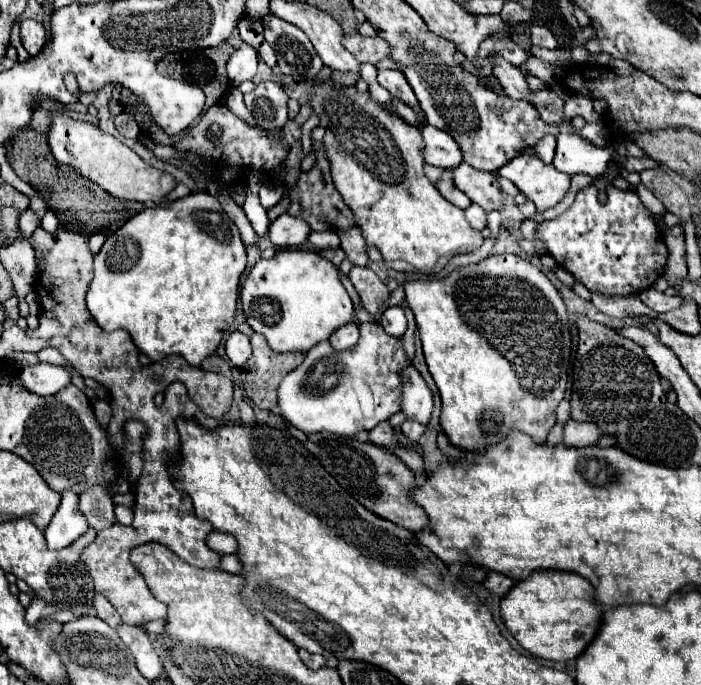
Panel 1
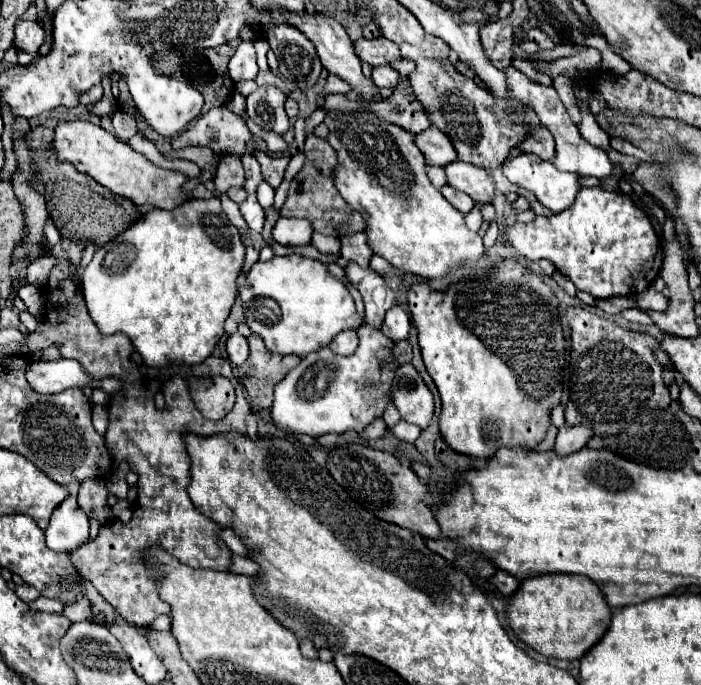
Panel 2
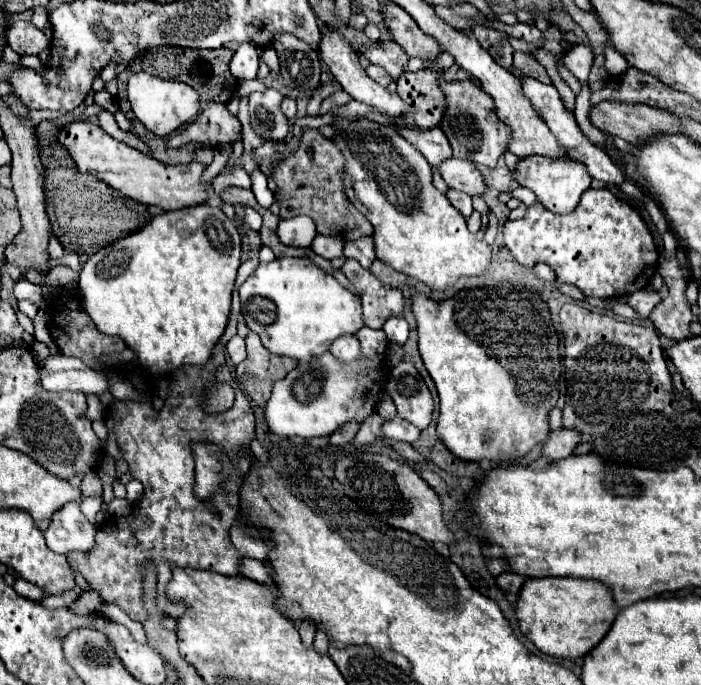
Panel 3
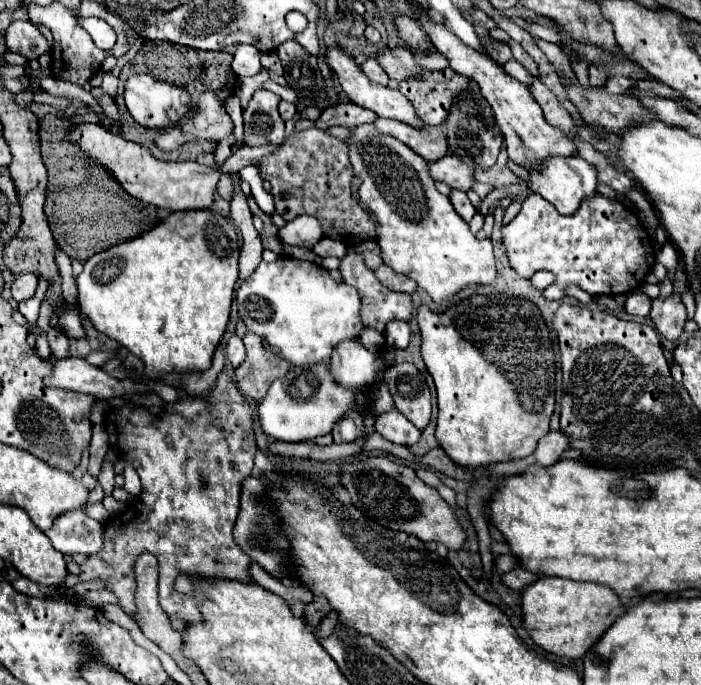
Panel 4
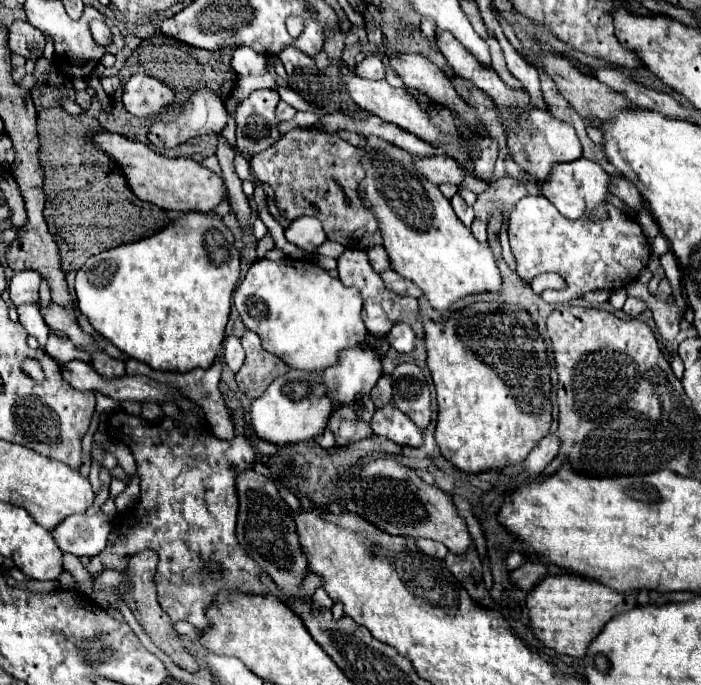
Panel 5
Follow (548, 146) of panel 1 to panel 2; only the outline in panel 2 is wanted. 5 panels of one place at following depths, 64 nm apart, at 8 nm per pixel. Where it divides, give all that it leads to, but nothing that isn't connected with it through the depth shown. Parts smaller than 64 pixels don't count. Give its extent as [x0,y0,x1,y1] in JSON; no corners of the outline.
[518,128,554,160]

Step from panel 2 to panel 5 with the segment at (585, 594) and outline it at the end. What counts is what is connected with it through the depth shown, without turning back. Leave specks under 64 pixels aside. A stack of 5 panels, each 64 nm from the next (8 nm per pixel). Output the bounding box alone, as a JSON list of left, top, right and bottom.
[526,574,636,658]

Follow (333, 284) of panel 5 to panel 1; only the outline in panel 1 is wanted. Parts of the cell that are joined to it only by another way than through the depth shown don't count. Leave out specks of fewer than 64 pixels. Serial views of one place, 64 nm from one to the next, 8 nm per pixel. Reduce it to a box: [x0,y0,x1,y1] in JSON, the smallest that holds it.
[242,250,354,352]

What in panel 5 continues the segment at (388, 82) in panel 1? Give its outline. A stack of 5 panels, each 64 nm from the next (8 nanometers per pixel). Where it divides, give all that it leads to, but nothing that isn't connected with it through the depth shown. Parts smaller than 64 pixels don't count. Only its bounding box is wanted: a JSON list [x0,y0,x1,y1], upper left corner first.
[356,56,386,80]

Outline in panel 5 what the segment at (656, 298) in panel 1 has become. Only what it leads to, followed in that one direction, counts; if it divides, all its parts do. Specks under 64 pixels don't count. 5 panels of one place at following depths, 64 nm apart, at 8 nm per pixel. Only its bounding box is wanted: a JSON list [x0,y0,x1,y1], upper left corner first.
[622,298,646,318]

